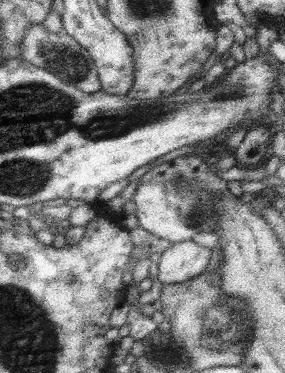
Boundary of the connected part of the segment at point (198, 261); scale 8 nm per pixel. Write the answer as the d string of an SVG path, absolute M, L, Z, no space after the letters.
M192 240L172 243L161 254L158 279L165 284L185 282L205 272L211 249Z

